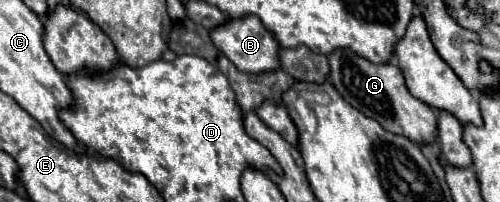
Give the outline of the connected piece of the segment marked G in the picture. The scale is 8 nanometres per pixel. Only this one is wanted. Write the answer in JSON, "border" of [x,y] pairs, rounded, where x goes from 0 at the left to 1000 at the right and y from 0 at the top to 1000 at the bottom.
{"border":[[[674,248],[658,267],[658,327],[662,327],[662,416],[722,564],[754,594],[774,653],[814,673],[830,713],[874,703],[870,545],[818,465],[806,356],[794,317],[746,317],[698,248]]]}

